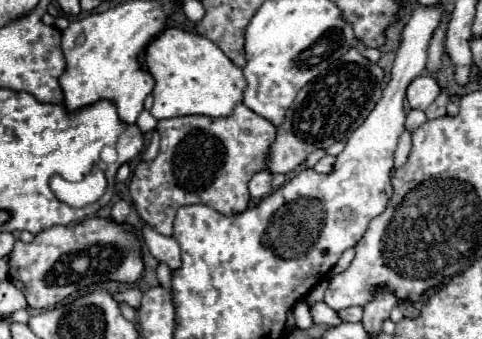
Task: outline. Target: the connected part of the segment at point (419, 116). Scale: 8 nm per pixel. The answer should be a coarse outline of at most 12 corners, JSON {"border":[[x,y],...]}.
{"border":[[410,110],[406,116],[408,132],[414,132],[424,122],[422,110]]}

